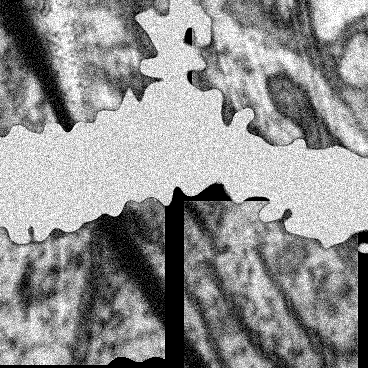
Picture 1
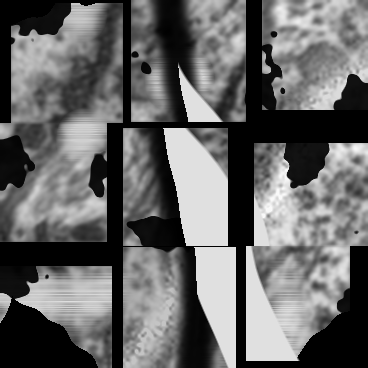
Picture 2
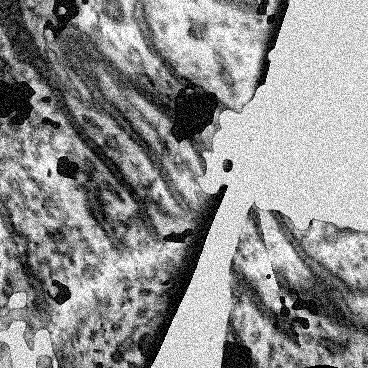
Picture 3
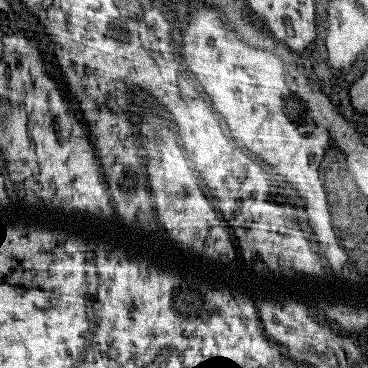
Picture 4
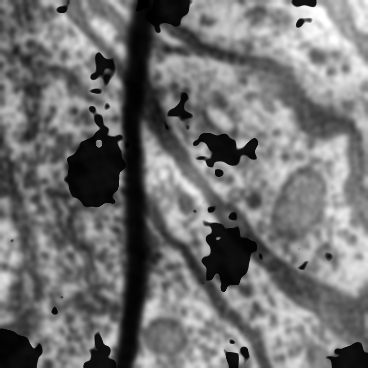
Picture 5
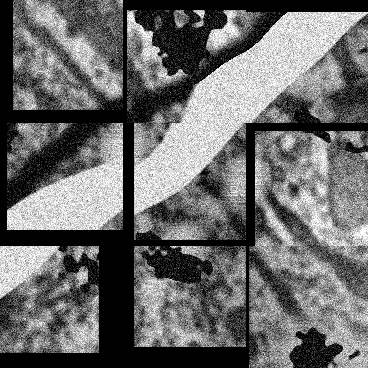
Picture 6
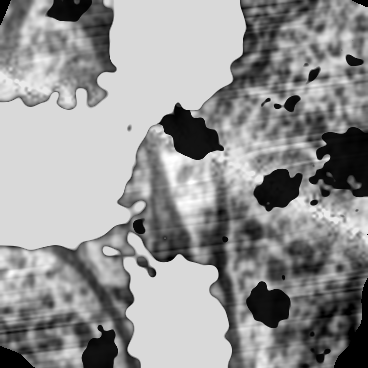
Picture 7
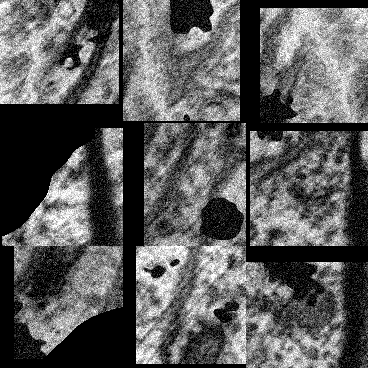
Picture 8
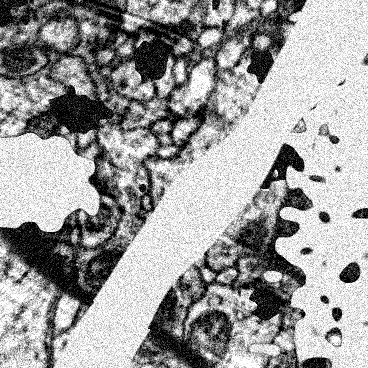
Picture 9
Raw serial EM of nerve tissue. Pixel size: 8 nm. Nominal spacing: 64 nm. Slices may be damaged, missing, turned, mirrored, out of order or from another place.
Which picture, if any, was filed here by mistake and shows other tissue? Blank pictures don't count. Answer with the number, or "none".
9

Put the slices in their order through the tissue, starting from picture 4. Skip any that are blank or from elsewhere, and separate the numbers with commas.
4, 1, 3, 8, 2, 7, 5, 6

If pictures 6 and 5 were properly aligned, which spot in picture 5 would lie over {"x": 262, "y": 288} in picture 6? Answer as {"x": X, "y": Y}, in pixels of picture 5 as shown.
{"x": 197, "y": 283}

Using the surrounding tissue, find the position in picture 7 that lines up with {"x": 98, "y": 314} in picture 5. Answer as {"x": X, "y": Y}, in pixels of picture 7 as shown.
{"x": 328, "y": 109}

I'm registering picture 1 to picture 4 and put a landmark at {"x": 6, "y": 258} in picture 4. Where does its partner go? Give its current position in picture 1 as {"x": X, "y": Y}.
{"x": 17, "y": 270}

